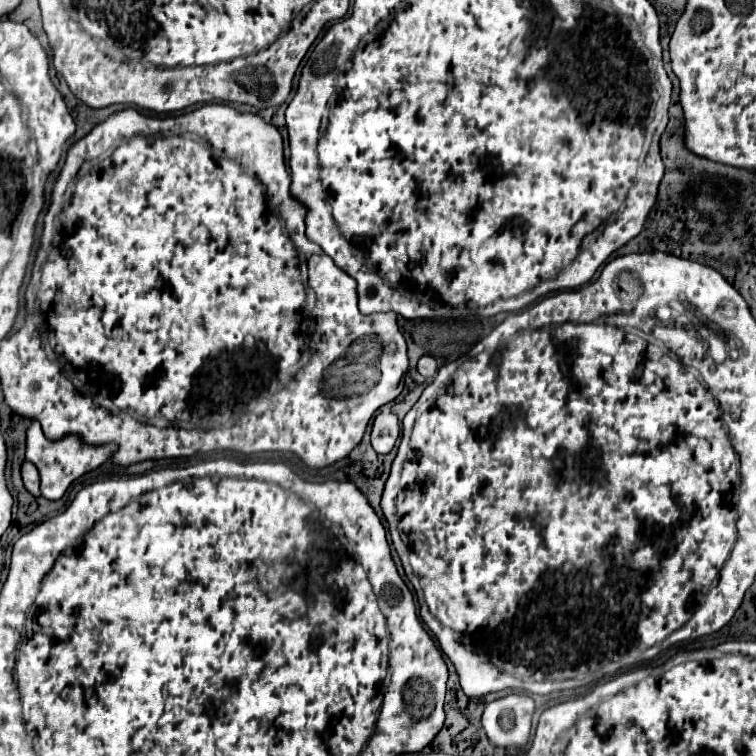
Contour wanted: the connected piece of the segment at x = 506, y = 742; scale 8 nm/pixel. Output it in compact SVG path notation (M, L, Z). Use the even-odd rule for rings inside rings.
M511 693L485 705L481 725L495 747L523 749L531 735L535 703L529 695Z

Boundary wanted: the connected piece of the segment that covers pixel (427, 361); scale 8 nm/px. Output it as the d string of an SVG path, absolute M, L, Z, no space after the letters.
M425 355L419 359L417 363L417 371L425 377L425 379L433 379L437 375L437 361L431 355Z

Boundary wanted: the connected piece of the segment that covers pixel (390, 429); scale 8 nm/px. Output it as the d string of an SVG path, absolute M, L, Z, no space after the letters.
M383 409L375 421L373 421L373 431L371 431L371 445L377 453L389 453L401 433L401 425L399 419L393 411Z

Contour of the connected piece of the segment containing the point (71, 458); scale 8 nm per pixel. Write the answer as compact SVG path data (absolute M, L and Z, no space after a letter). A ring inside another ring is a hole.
M37 421L31 423L31 427L27 429L27 461L31 461L37 469L39 469L39 475L41 475L41 495L51 499L51 501L57 501L63 497L63 493L67 491L67 487L79 479L83 473L99 467L101 463L105 463L113 453L113 445L99 445L99 447L93 447L93 445L85 445L81 439L77 439L75 435L67 435L59 441L49 441L43 431L41 431L41 425Z

